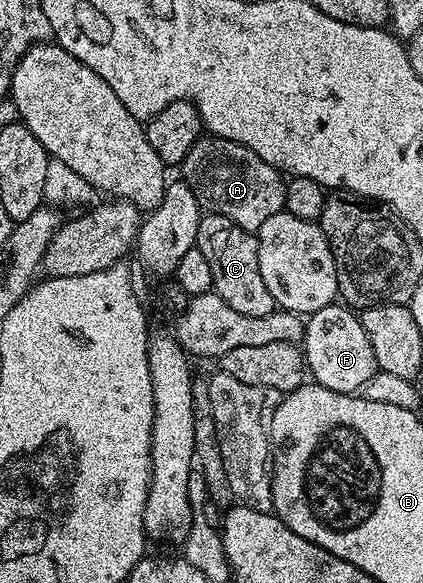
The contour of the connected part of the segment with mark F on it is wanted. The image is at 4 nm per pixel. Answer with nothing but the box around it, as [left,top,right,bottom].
[300,304,378,394]

